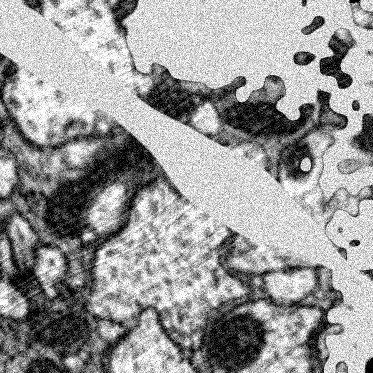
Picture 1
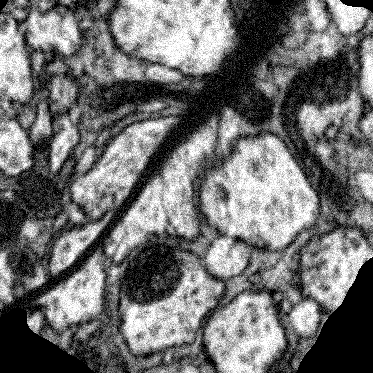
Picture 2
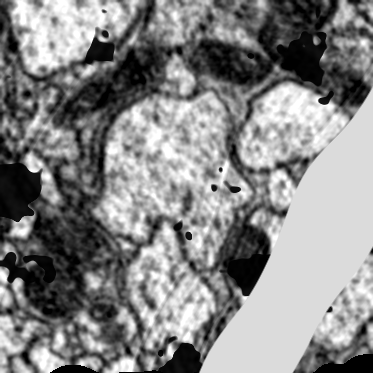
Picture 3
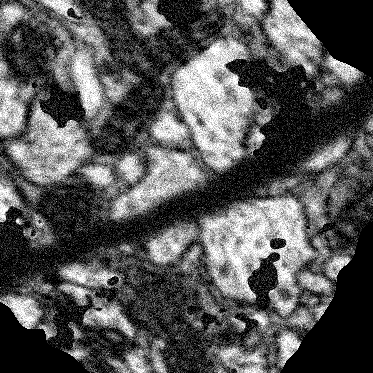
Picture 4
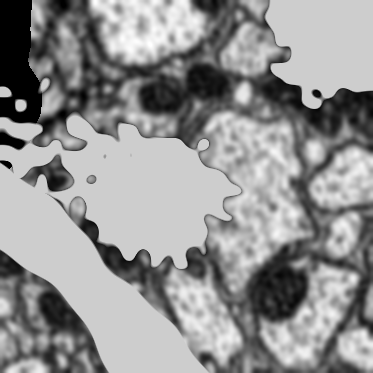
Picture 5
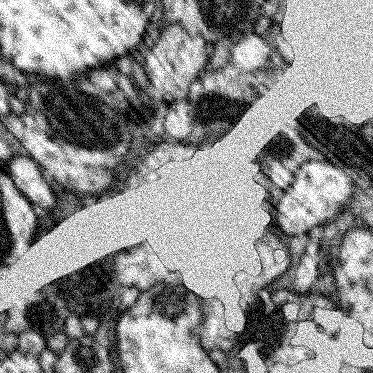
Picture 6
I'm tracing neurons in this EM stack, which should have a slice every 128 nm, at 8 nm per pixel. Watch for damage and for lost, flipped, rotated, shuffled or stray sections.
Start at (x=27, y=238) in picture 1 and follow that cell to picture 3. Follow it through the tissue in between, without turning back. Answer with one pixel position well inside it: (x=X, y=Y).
(x=10, y=127)

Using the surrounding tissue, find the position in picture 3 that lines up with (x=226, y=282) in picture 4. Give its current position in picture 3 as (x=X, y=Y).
(x=132, y=285)

